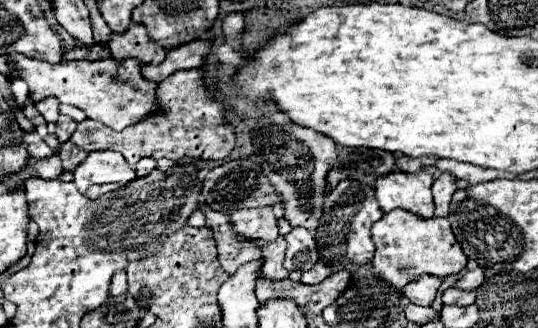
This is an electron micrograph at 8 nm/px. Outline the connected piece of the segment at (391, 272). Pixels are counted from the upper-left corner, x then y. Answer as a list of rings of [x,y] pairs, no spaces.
[[[443,173],[432,185],[435,203],[435,213],[429,219],[423,219],[419,215],[407,213],[407,211],[391,211],[385,213],[375,225],[373,225],[373,243],[375,243],[375,257],[371,261],[375,275],[385,285],[393,287],[395,291],[403,293],[403,287],[417,277],[429,273],[435,277],[447,277],[461,273],[467,265],[467,257],[461,251],[459,243],[455,241],[455,235],[451,231],[451,223],[447,219],[449,215],[449,203],[455,193],[455,177]]]

